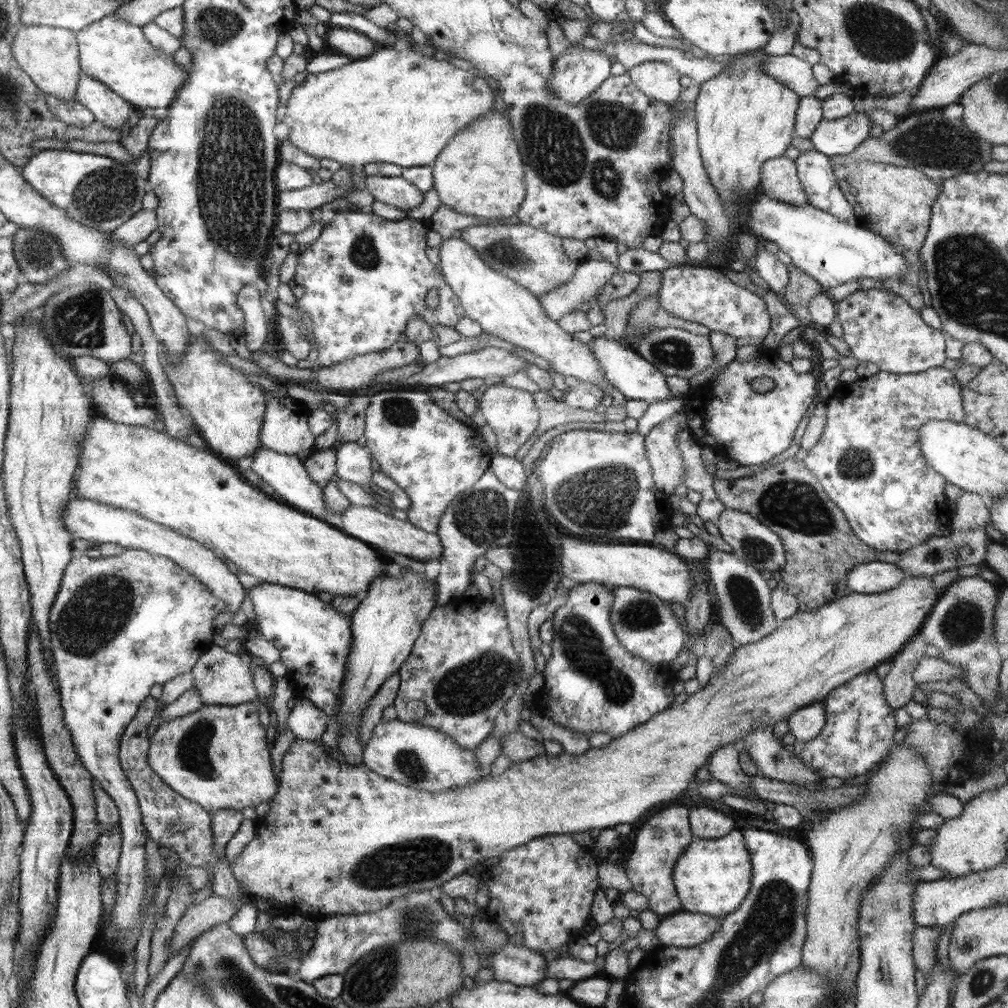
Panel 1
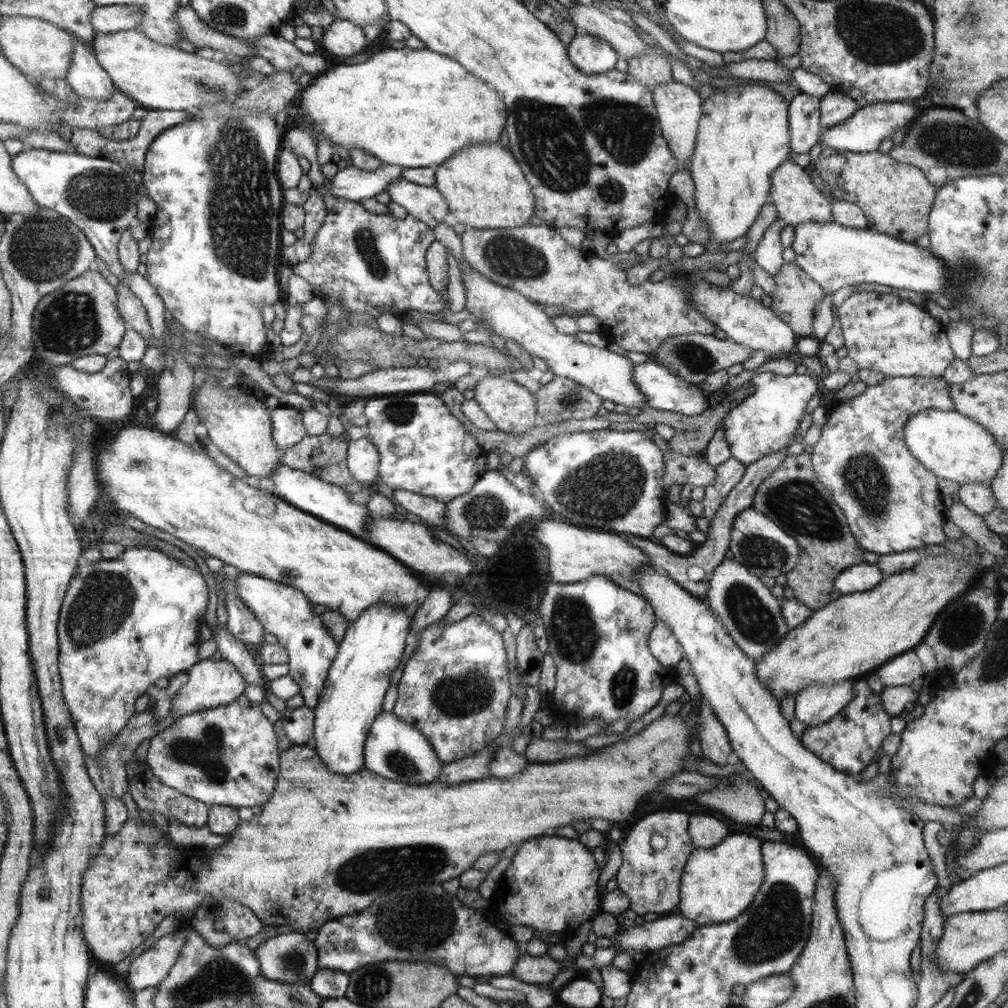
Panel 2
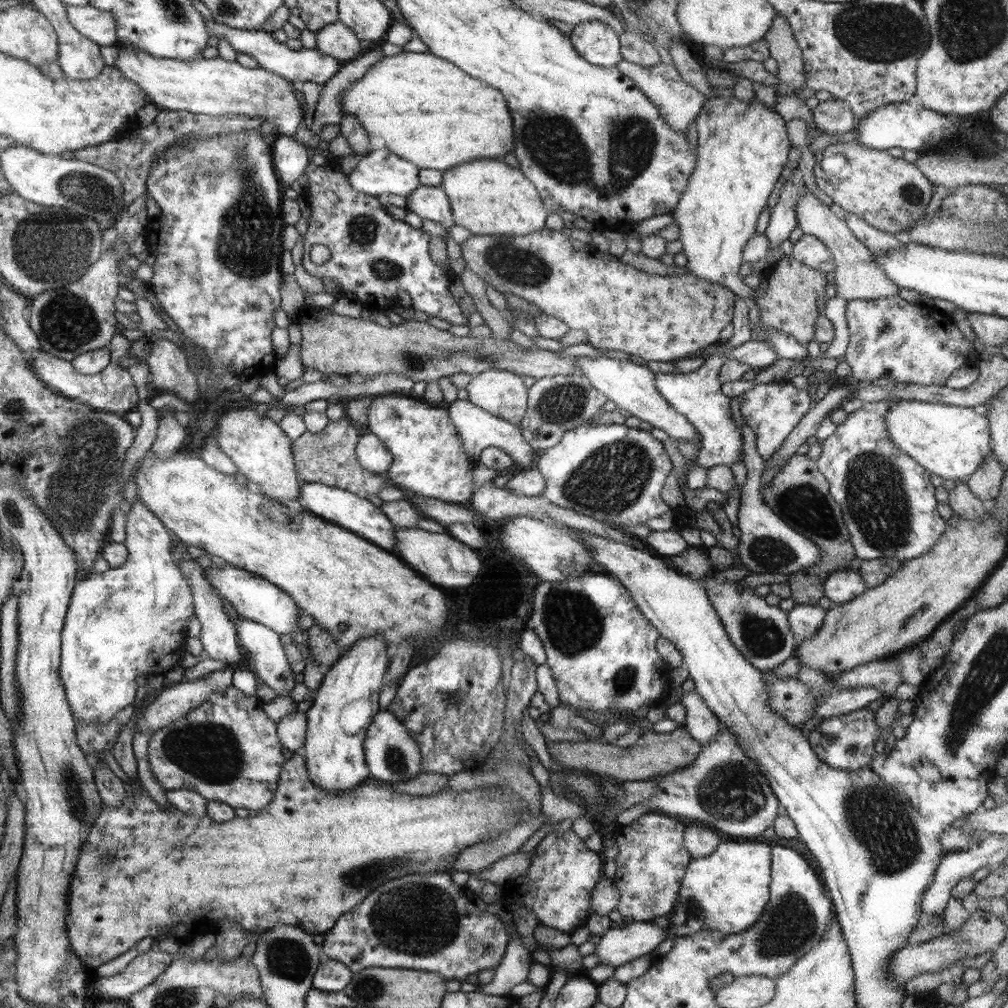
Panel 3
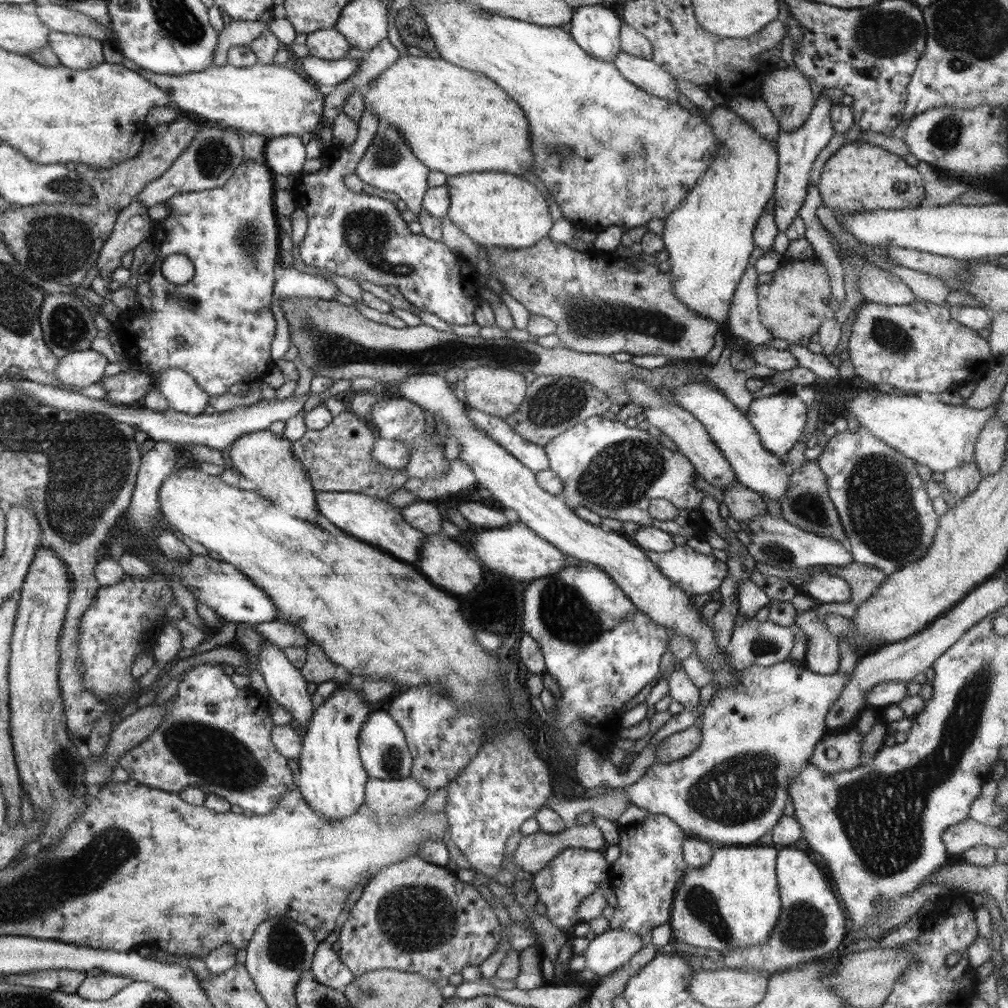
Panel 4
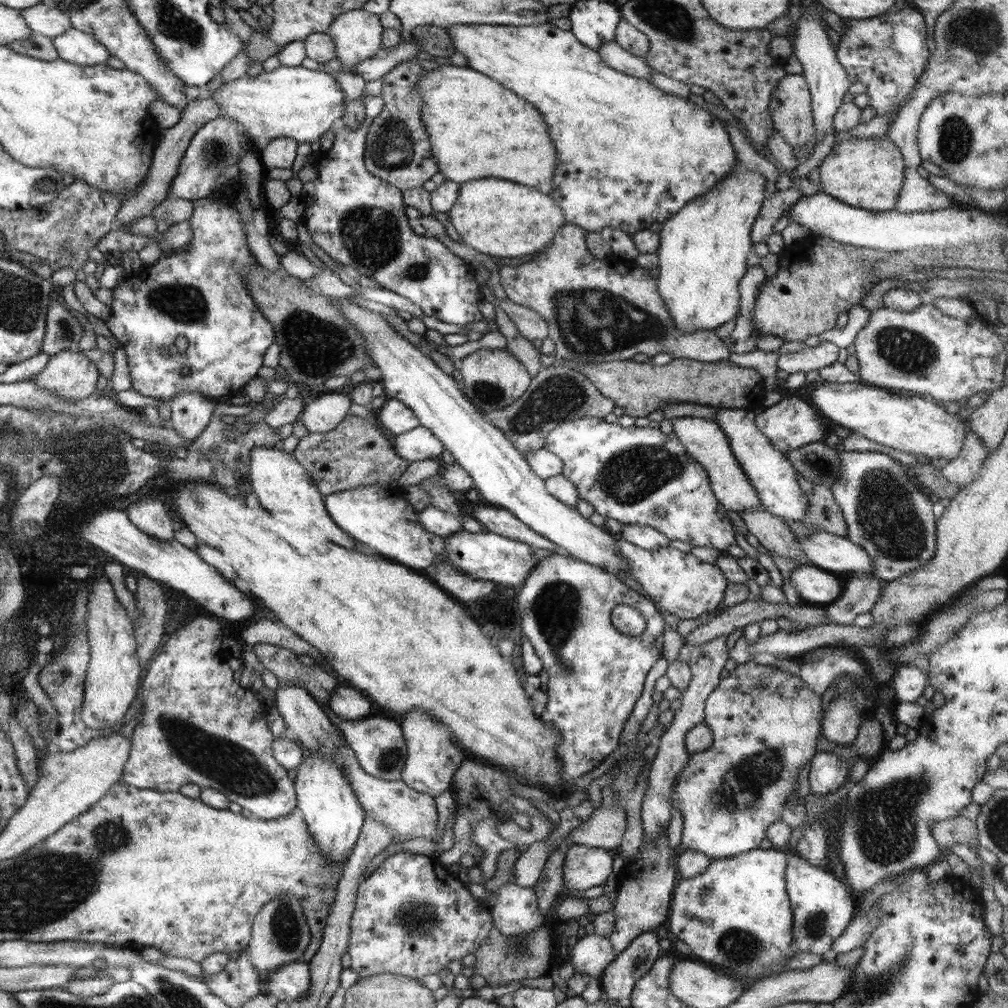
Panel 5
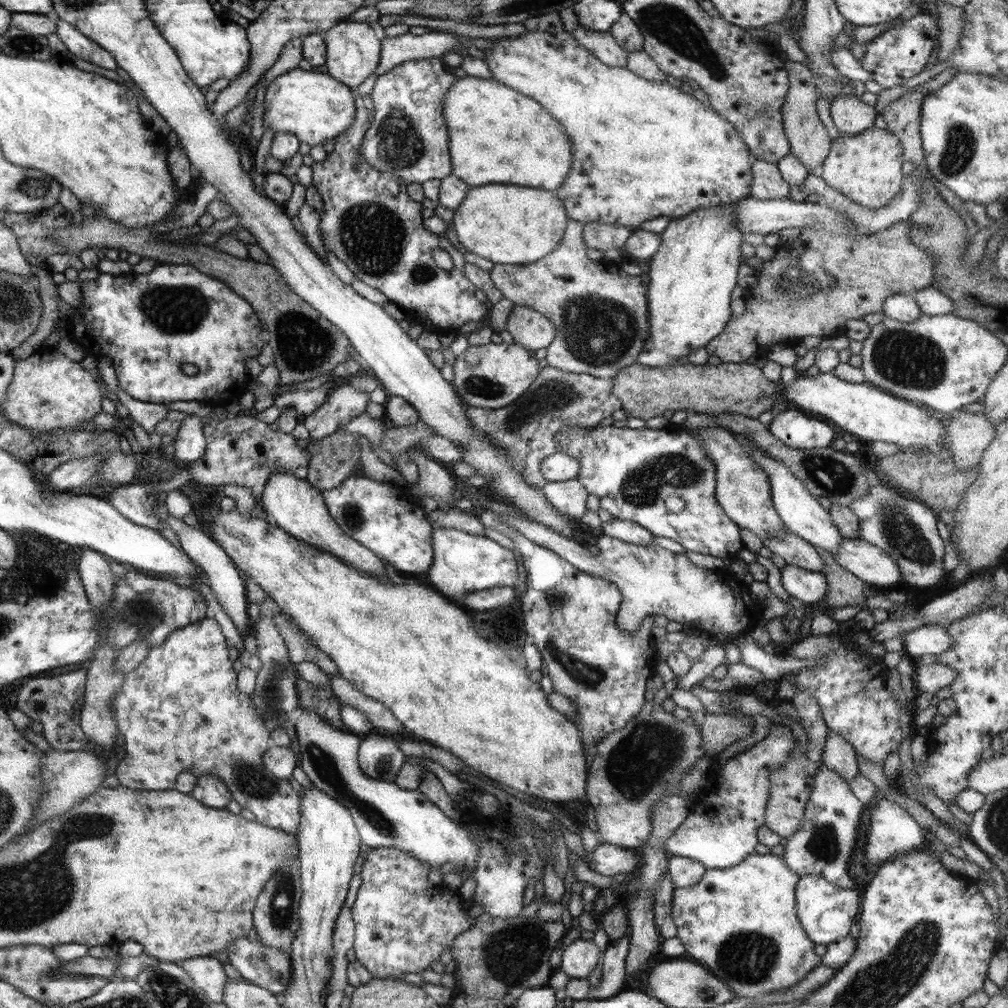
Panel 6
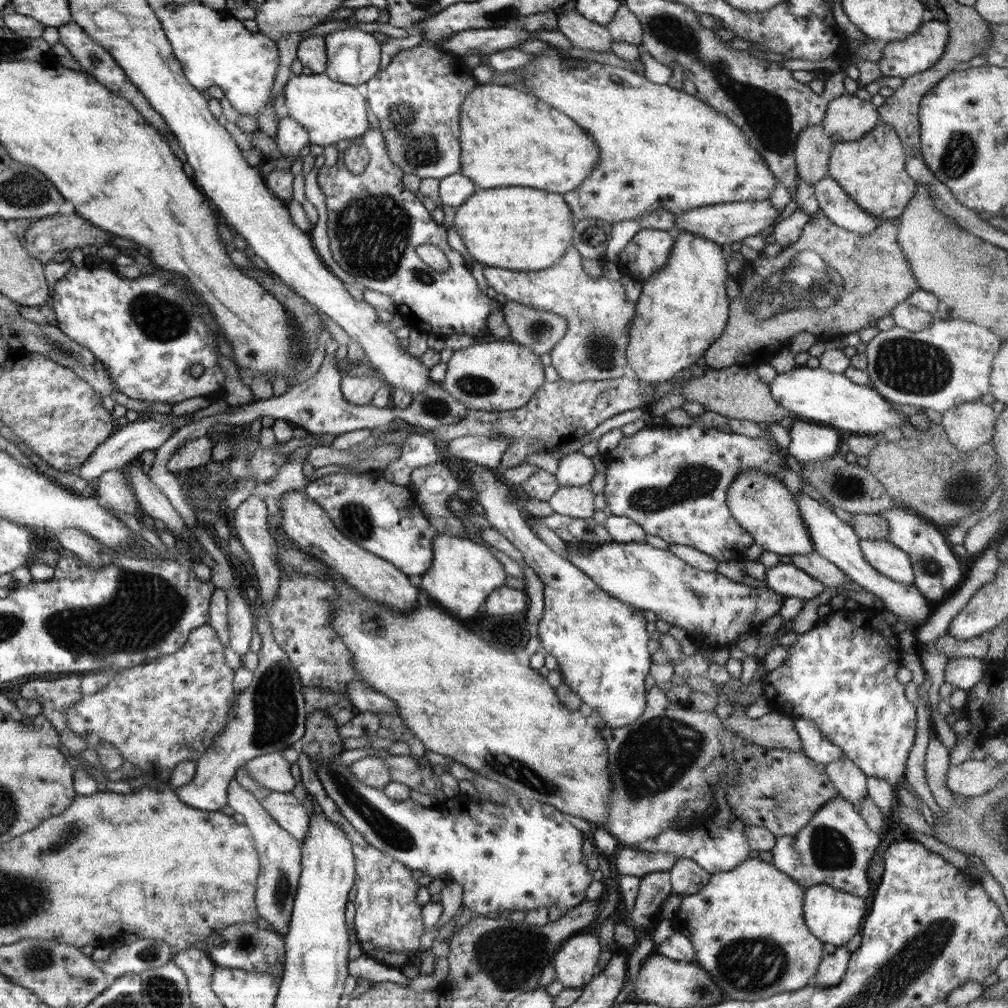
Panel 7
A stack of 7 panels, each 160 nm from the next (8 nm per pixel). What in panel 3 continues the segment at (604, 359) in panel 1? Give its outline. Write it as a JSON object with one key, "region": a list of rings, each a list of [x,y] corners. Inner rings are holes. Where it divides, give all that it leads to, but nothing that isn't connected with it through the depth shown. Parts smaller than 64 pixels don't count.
{"region":[[[737,295],[733,310],[733,322],[730,325],[733,335],[720,340],[721,348],[714,355],[709,356],[697,370],[689,373],[655,374],[655,385],[660,396],[668,402],[668,405],[672,406],[673,410],[688,419],[688,422],[703,438],[694,464],[705,469],[720,465],[731,468],[733,464],[744,463],[744,455],[740,455],[740,451],[744,448],[742,438],[746,431],[741,432],[736,427],[731,412],[731,398],[725,396],[720,390],[722,384],[718,378],[719,370],[729,358],[729,350],[752,339],[749,329],[748,306],[740,295]]]}

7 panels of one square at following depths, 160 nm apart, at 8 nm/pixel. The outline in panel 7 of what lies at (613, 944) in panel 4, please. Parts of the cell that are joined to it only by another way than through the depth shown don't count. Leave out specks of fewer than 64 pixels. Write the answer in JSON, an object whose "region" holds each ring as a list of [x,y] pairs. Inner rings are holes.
{"region":[[[580,933],[570,937],[556,952],[552,962],[556,980],[565,988],[583,988],[596,975],[601,952],[596,936]]]}

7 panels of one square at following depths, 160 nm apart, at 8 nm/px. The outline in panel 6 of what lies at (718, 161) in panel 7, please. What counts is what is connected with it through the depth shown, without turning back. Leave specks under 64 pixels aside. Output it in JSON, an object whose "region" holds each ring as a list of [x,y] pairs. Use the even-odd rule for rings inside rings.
{"region":[[[565,30],[557,33],[527,31],[520,36],[491,39],[494,42],[492,48],[485,51],[486,58],[484,58],[484,62],[490,67],[493,79],[513,88],[524,96],[533,98],[538,104],[542,104],[552,114],[552,118],[558,120],[564,127],[565,134],[568,135],[572,143],[571,169],[564,182],[553,192],[564,203],[566,214],[570,220],[581,222],[583,225],[587,222],[605,222],[612,226],[625,226],[632,231],[636,231],[643,222],[658,217],[678,219],[688,213],[693,213],[696,209],[738,203],[742,199],[750,197],[750,192],[752,192],[752,171],[750,170],[752,154],[744,144],[739,132],[721,114],[711,109],[706,103],[698,101],[693,95],[684,93],[680,87],[674,87],[668,82],[650,82],[640,78],[626,67],[612,67],[603,64],[594,54],[586,50],[577,38],[574,38],[572,32],[569,33]]]}

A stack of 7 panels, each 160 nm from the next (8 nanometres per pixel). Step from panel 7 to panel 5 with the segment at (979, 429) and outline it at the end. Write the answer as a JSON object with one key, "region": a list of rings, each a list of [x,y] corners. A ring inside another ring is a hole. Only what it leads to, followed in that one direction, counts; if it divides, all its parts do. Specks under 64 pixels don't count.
{"region":[[[968,426],[962,451],[956,459],[948,461],[946,466],[942,468],[942,477],[960,489],[966,487],[976,479],[976,475],[978,475],[988,455],[988,449],[980,437],[970,431],[970,426]]]}

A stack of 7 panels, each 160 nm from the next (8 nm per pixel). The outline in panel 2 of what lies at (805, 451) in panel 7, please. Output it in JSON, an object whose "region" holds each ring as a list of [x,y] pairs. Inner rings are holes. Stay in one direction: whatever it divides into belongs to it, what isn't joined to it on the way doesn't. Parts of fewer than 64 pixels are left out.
{"region":[[[760,372],[749,381],[754,386],[753,394],[732,408],[721,424],[726,429],[726,442],[732,457],[746,467],[773,452],[786,449],[794,441],[808,403],[822,389],[820,380],[810,372],[788,376]]]}

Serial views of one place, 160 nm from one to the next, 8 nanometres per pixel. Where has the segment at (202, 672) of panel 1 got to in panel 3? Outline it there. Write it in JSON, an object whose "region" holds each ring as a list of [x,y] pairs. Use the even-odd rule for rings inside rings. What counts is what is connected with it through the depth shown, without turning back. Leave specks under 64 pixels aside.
{"region":[[[231,666],[214,671],[213,673],[202,676],[198,680],[185,681],[182,680],[178,684],[171,687],[164,686],[154,697],[146,703],[144,715],[138,719],[138,725],[135,726],[135,734],[138,731],[158,731],[171,722],[178,721],[180,717],[190,713],[197,706],[207,701],[215,690],[225,690],[232,685],[234,681],[235,669]]]}

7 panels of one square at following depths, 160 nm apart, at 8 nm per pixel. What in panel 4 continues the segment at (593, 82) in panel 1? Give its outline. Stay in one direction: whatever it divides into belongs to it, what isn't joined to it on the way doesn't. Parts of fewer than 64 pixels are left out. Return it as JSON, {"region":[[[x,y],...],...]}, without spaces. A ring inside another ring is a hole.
{"region":[[[593,4],[576,8],[570,20],[570,34],[574,42],[603,62],[612,62],[621,52],[620,29],[623,20],[607,4]]]}

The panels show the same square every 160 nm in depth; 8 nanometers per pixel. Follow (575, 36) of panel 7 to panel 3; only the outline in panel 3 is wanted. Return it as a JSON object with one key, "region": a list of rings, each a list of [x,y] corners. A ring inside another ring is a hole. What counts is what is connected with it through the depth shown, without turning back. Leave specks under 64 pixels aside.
{"region":[[[622,60],[615,68],[618,68],[626,77],[631,78],[642,89],[642,92],[656,105],[661,117],[668,123],[668,126],[671,126],[672,130],[686,132],[691,121],[699,115],[707,99],[702,92],[689,85],[678,70],[670,64],[661,63],[644,68]]]}

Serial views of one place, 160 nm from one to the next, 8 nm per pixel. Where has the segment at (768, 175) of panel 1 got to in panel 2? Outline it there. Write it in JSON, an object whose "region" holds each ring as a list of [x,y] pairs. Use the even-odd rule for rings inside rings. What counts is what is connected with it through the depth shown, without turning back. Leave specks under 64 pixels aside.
{"region":[[[788,160],[778,166],[771,176],[770,202],[776,208],[777,219],[784,225],[797,225],[810,221],[834,221],[832,205],[811,181],[807,168]]]}

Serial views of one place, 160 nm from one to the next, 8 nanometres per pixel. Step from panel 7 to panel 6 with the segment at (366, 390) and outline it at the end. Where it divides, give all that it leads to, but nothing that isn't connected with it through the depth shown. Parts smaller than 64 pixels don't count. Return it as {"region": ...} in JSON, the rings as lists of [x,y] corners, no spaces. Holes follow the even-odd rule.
{"region":[[[349,384],[340,386],[332,390],[326,402],[316,412],[303,418],[301,422],[308,429],[312,440],[321,440],[364,414],[369,402],[371,400],[368,393],[356,390]]]}

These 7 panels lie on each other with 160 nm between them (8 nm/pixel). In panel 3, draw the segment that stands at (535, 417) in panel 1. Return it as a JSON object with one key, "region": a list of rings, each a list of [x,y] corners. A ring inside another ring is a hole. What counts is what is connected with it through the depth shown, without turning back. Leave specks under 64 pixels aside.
{"region":[[[486,370],[474,375],[465,389],[468,402],[501,420],[518,425],[526,415],[528,387],[519,374]]]}

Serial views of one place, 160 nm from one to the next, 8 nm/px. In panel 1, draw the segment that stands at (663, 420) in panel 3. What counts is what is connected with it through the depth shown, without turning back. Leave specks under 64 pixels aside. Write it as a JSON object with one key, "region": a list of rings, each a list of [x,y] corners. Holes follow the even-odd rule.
{"region":[[[450,237],[443,240],[439,245],[439,268],[444,280],[451,286],[454,294],[460,299],[464,307],[465,316],[473,318],[480,323],[484,334],[490,334],[522,347],[547,360],[560,374],[573,376],[589,384],[596,385],[602,389],[604,383],[608,384],[604,378],[599,362],[597,362],[592,349],[588,343],[574,339],[572,334],[568,334],[560,328],[558,321],[550,320],[545,313],[544,307],[540,304],[539,298],[532,294],[527,288],[518,284],[515,280],[497,273],[487,262],[477,253],[477,250],[470,246],[461,237]]]}

